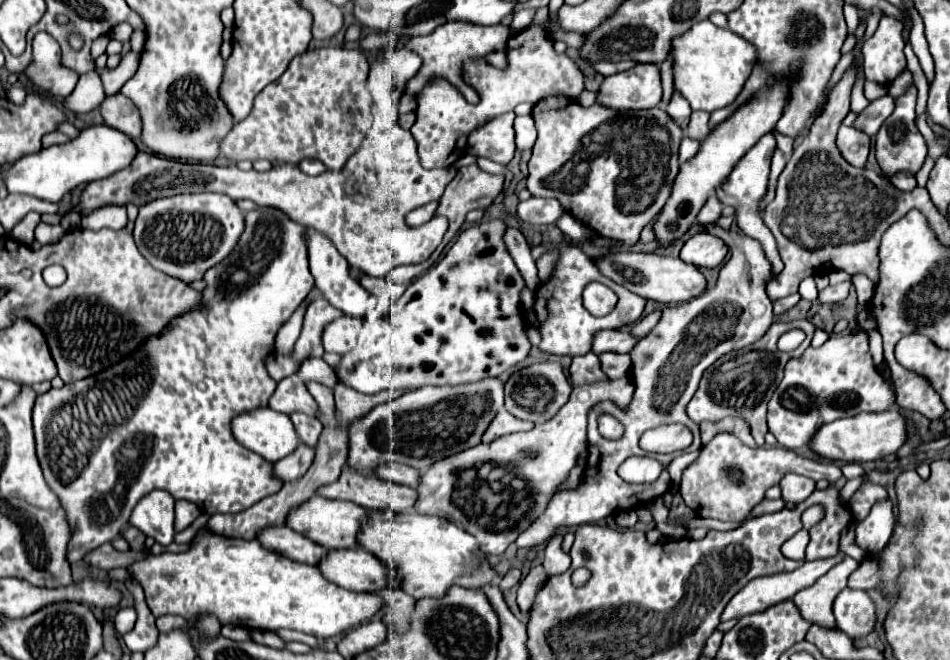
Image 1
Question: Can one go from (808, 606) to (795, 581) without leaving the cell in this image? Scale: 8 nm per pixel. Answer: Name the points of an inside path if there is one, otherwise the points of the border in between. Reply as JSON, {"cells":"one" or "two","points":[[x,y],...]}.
{"cells":"two","points":[[794,599],[794,595],[799,590],[814,584],[823,574],[827,574],[833,566],[842,562],[846,557]]}

